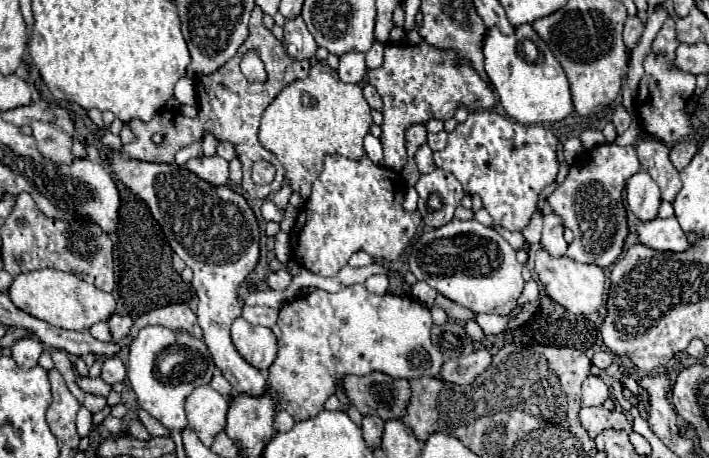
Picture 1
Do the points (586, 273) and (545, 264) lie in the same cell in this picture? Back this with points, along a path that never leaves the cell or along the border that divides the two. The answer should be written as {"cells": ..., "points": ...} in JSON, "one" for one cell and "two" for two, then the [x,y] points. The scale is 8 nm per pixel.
{"cells":"one","points":[[565,271]]}

